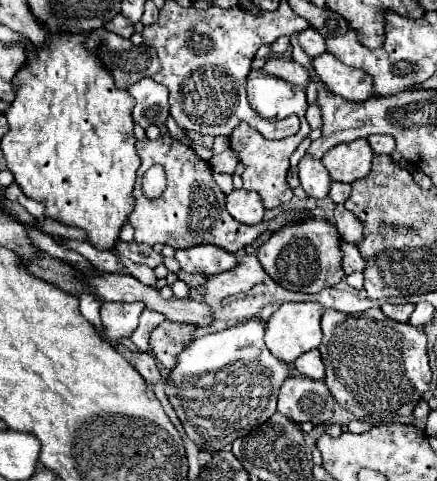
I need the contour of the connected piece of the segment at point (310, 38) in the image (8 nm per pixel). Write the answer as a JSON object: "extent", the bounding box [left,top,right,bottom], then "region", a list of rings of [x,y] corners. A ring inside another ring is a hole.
{"extent":[298,28,326,56],"region":[[[306,28],[306,30],[298,32],[298,44],[302,46],[302,50],[308,56],[320,56],[322,52],[326,52],[324,38],[316,30],[312,30],[312,28]]]}

